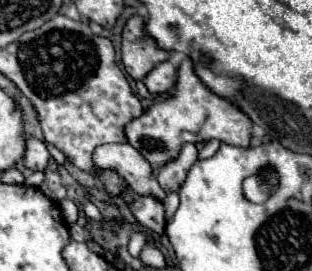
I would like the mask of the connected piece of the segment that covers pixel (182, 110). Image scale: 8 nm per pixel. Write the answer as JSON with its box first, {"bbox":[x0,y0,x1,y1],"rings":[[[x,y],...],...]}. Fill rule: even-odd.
{"bbox":[124,58,252,172],"rings":[[[186,58],[178,68],[174,92],[168,98],[154,100],[152,106],[146,108],[142,116],[138,116],[136,120],[130,120],[124,126],[124,136],[126,136],[126,142],[132,144],[132,148],[136,148],[148,160],[148,164],[152,164],[152,170],[156,172],[166,162],[174,160],[174,156],[180,152],[184,132],[194,134],[194,138],[188,140],[192,144],[208,142],[208,140],[216,138],[220,142],[246,148],[250,142],[250,126],[252,126],[252,122],[246,114],[242,114],[228,100],[212,94],[200,82],[200,78],[192,70],[192,60]]]}

